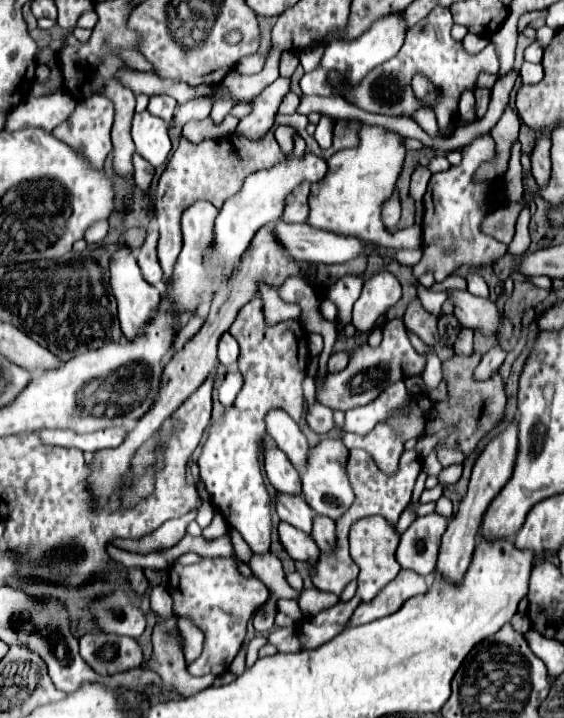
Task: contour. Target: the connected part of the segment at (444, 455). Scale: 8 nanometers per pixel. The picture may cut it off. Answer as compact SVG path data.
M441 446L439 450L437 450L437 456L439 456L439 460L441 460L441 464L443 466L449 466L449 464L455 464L455 462L463 462L463 454L461 452L455 452L455 448L445 448L445 446Z

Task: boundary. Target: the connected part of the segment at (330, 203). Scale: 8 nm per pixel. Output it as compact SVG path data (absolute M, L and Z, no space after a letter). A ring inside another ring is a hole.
M359 126L359 144L355 148L337 150L327 160L327 174L321 182L311 186L309 194L309 218L307 224L333 230L337 234L353 234L366 244L381 244L395 248L420 248L423 245L422 227L414 225L414 231L388 232L381 222L381 204L391 196L393 186L403 170L407 156L405 136L391 132L383 126Z

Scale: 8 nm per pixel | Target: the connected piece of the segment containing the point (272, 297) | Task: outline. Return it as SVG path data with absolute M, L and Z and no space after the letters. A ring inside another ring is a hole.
M259 284L259 298L265 304L267 324L277 324L281 320L301 320L301 308L297 304L287 304L277 296L277 290Z

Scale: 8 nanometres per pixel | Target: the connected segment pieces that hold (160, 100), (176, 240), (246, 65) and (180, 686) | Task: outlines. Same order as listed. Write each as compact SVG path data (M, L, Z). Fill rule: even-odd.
M159 94L159 96L151 96L151 98L149 98L149 106L147 106L147 110L149 110L151 114L159 116L161 120L169 122L169 120L173 118L175 106L177 106L177 102L175 102L171 96Z
M267 132L267 136L261 142L249 142L247 138L241 138L237 134L217 138L217 140L203 140L201 144L191 144L189 140L181 138L179 148L173 152L171 160L167 162L165 172L159 178L157 188L167 188L161 198L155 202L155 218L159 222L159 244L157 244L157 256L163 268L163 282L169 284L173 280L173 270L177 256L181 252L181 228L179 220L183 210L193 204L199 198L211 200L217 208L233 196L247 174L253 174L263 168L271 168L283 158L283 152L273 138L273 132Z
M251 54L251 56L239 60L237 70L239 70L241 74L257 74L257 72L261 72L263 64L265 64L265 56L261 56L261 54Z
M169 614L167 618L157 620L153 628L153 654L143 662L143 670L153 670L161 676L165 684L173 688L179 696L191 696L215 682L213 674L193 678L185 672L183 650L177 640L177 616Z

